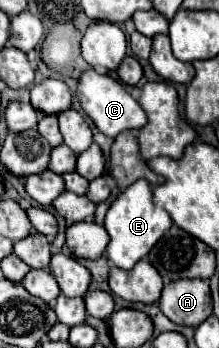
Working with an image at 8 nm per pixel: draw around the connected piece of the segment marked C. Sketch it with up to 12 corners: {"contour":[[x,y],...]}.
{"contour":[[81,73],[77,99],[107,137],[139,129],[145,111],[123,85]]}

